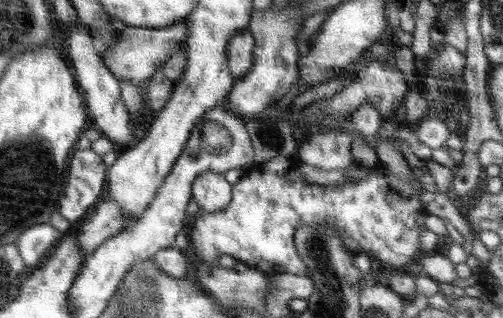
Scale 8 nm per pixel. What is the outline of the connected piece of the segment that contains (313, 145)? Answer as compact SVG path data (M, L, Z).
M326 130L299 140L297 157L320 170L344 169L352 160L352 137L348 132Z

